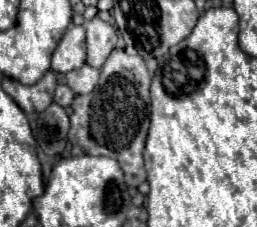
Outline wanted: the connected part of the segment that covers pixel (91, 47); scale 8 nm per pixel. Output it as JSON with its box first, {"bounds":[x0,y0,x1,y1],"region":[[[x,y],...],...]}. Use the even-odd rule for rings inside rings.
{"bounds":[84,16,118,68],"region":[[[98,16],[84,22],[84,28],[86,28],[86,52],[88,52],[86,62],[92,68],[102,68],[102,64],[106,62],[108,54],[116,44],[118,38],[116,30],[110,24],[102,22]]]}

